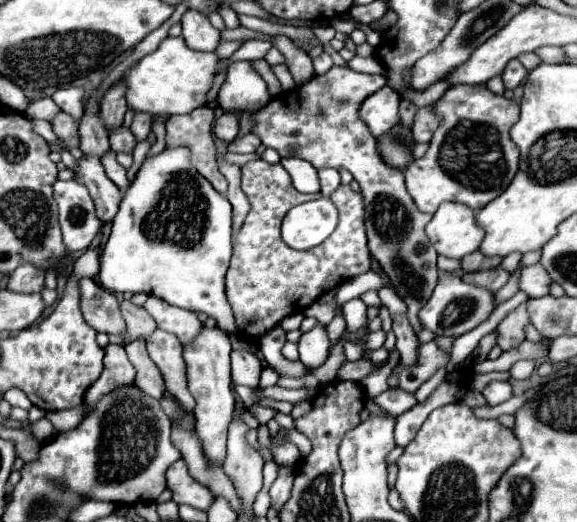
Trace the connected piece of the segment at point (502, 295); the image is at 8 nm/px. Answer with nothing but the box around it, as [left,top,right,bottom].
[494,265,522,307]

